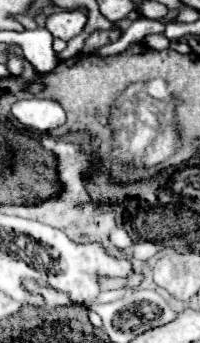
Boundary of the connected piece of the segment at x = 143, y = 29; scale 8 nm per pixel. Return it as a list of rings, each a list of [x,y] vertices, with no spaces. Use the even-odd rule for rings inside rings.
[[[136,19],[132,21],[132,25],[112,43],[96,49],[92,55],[96,57],[106,57],[106,55],[118,55],[118,53],[124,53],[130,45],[134,43],[142,43],[146,35],[152,35],[152,33],[162,33],[164,31],[164,23],[160,21],[154,21],[154,19]]]

